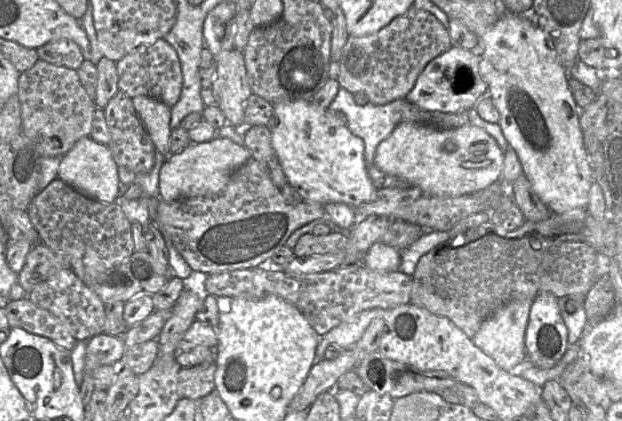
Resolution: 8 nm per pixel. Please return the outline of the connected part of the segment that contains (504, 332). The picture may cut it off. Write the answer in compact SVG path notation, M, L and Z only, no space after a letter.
M513 300L505 304L483 322L471 339L475 346L491 357L504 371L509 372L525 359L525 334L532 302L531 300Z

